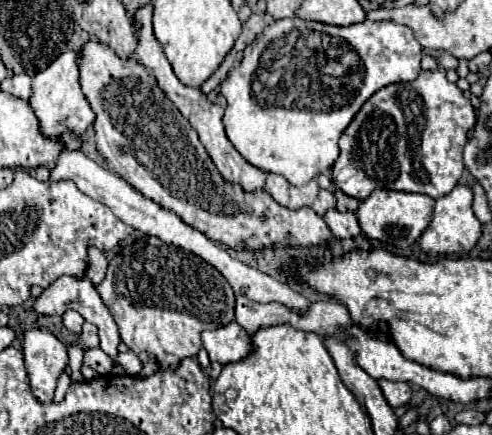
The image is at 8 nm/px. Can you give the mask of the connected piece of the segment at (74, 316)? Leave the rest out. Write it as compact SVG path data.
M65 311L65 313L63 313L63 325L65 325L69 331L73 331L73 333L79 335L83 323L85 323L85 319L83 319L77 311Z

